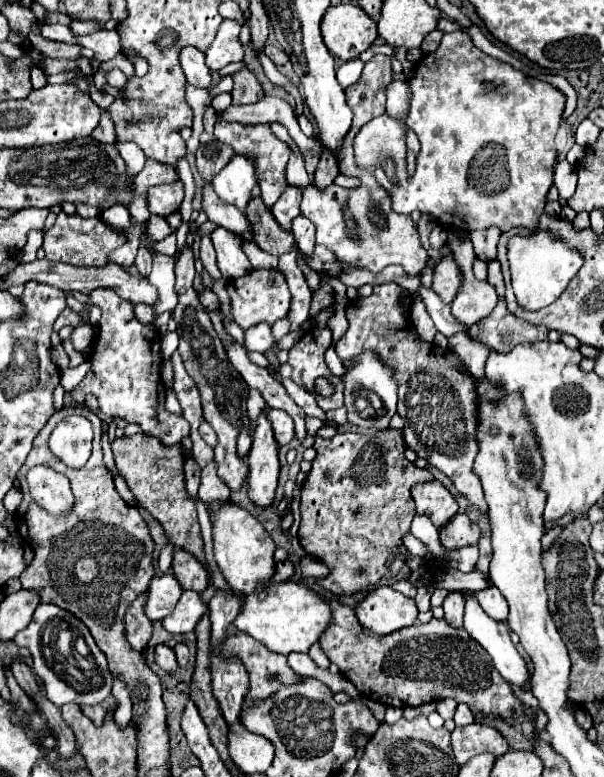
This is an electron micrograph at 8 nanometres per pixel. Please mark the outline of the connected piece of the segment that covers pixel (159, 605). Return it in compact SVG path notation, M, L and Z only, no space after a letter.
M164 573L162 577L154 577L148 589L148 601L144 605L144 613L150 621L160 621L172 613L178 599L182 595L182 589L178 587L178 581L174 581L172 573Z

